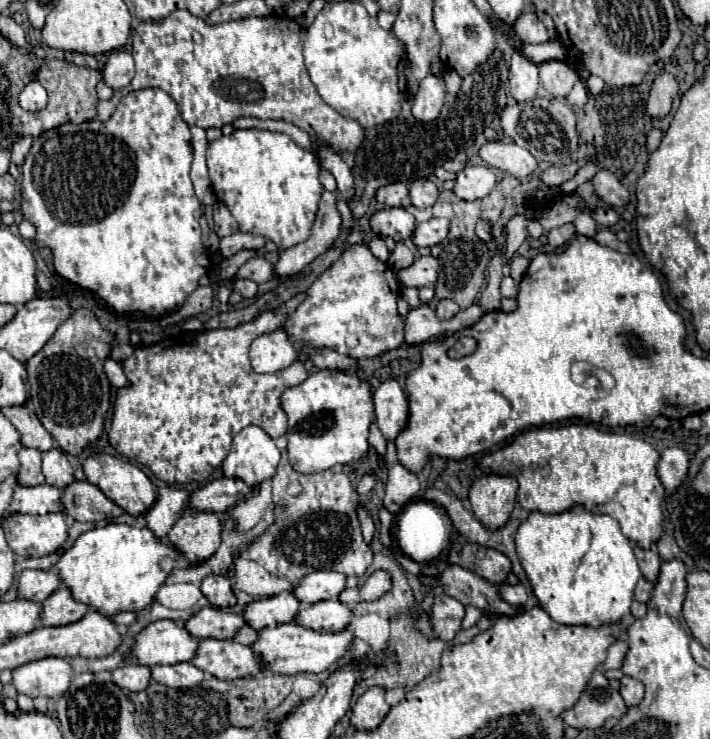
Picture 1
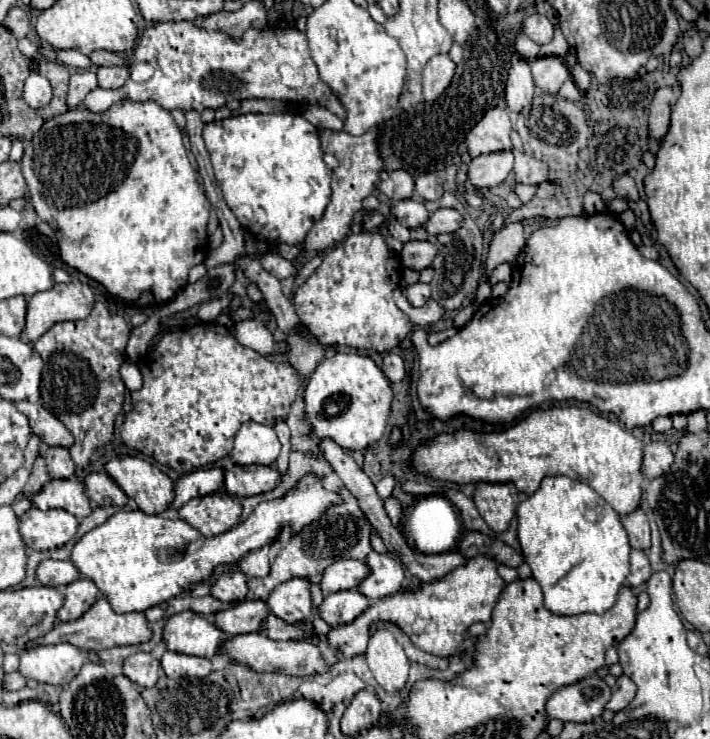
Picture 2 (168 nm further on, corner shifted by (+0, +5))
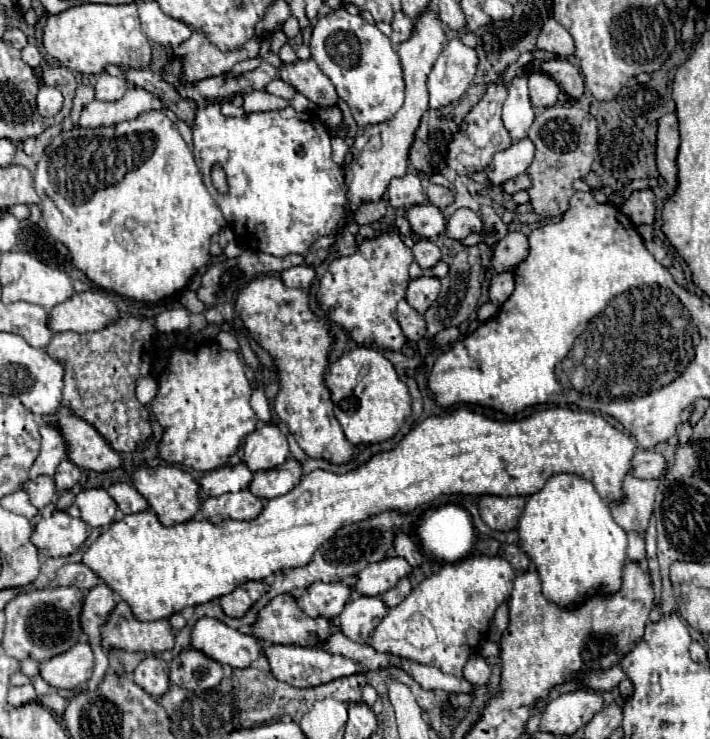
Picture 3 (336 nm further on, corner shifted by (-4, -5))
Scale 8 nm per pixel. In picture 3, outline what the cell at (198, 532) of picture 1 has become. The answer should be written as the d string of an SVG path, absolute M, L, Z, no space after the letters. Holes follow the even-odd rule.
M249 489L237 491L237 493L225 493L219 497L209 497L203 501L203 517L219 523L225 519L237 519L237 521L251 521L255 519L263 509L263 501L253 495Z

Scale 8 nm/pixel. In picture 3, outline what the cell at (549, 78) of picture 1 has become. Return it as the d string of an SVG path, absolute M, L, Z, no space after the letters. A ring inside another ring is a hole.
M531 73L527 77L529 83L529 99L533 107L551 107L557 101L559 85L547 73Z

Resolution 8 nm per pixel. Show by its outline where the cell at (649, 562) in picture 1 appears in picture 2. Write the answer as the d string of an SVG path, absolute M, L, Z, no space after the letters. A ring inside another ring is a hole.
M637 509L635 513L621 517L621 521L627 529L631 547L639 549L639 551L647 551L651 547L651 535L649 535L649 523L647 523L645 513L641 509Z

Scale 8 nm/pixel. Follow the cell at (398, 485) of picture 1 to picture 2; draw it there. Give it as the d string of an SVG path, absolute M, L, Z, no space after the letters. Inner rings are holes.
M395 497L385 499L385 511L387 511L389 519L393 521L393 525L399 527L399 523L401 523L401 503L399 503L399 499L395 499Z

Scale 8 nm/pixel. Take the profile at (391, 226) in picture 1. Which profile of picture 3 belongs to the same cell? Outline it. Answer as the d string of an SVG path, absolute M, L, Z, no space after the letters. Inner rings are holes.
M421 203L421 205L413 205L407 211L407 219L411 223L411 229L427 239L435 239L437 235L441 235L445 231L445 217L443 213L433 207L431 203Z

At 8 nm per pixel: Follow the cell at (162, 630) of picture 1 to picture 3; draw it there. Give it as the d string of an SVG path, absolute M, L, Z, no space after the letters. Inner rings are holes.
M209 617L199 619L193 627L191 645L205 651L205 655L217 659L221 665L231 665L237 669L249 667L251 661L263 655L261 639Z

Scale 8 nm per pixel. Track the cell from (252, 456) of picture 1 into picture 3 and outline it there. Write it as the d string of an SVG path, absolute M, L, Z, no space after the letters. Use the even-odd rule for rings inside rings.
M265 423L245 439L245 463L251 471L281 467L289 455L287 435L275 425Z

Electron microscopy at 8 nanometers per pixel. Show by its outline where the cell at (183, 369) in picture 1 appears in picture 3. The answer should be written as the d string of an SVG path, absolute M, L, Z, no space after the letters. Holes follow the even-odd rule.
M207 343L197 351L177 351L169 367L159 377L159 393L151 403L151 411L163 427L163 441L159 445L161 459L169 463L181 463L195 471L213 471L227 463L227 459L239 449L245 435L257 425L257 415L251 409L251 385L245 377L245 367L237 353L221 349L217 343Z

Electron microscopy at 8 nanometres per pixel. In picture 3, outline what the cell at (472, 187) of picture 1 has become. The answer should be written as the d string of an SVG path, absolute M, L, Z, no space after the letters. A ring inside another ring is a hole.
M527 137L521 141L515 141L509 149L499 151L493 157L491 165L485 169L491 185L503 185L507 179L513 179L513 177L525 173L533 161L533 155L535 155L535 147L533 147L531 139L527 139Z

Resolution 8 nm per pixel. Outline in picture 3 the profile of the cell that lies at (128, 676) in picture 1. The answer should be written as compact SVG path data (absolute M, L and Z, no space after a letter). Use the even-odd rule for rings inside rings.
M145 657L133 671L133 681L159 699L169 691L169 665L159 657Z

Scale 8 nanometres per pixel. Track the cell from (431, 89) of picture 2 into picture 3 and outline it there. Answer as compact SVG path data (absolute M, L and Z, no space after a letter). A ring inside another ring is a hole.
M453 37L429 73L429 109L439 109L459 99L473 83L475 73L477 51L463 45L459 37Z

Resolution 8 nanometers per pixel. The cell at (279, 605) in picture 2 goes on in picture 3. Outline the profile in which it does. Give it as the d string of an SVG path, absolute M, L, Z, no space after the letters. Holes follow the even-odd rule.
M313 583L303 595L299 595L301 609L311 617L337 617L347 599L351 597L353 587L347 583Z

